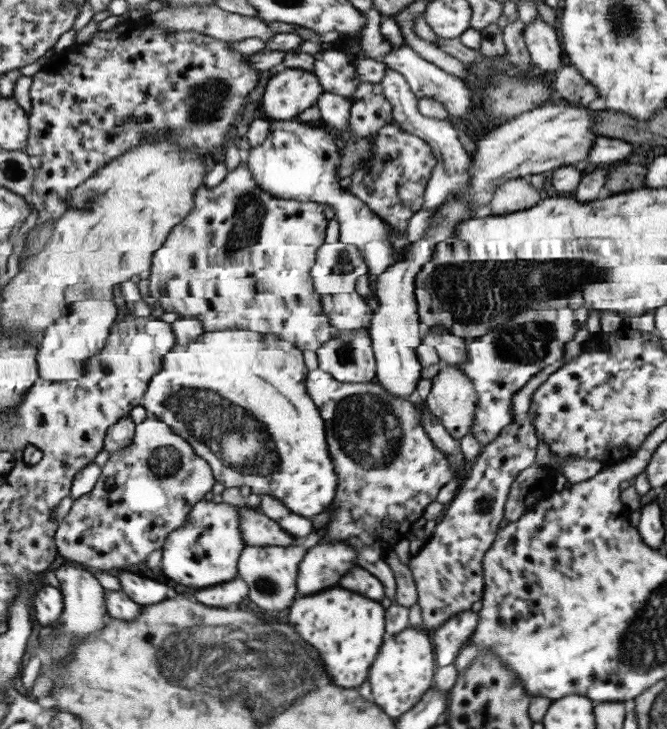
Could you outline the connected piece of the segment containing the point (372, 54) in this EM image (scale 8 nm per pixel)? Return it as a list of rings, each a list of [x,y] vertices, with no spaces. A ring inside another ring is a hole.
[[[374,6],[367,12],[367,26],[362,32],[362,41],[360,49],[369,58],[375,61],[383,62],[383,56],[394,50],[391,45],[381,34],[381,25],[385,15]]]

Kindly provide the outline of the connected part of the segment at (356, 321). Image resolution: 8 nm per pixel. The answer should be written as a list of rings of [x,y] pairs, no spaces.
[[[357,292],[322,295],[325,314],[340,331],[370,328],[374,313]]]

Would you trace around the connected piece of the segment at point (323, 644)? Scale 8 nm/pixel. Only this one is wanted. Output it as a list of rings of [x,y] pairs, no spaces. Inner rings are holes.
[[[333,588],[321,592],[321,596],[313,594],[295,600],[295,606],[291,606],[287,612],[291,612],[291,624],[299,628],[299,634],[319,652],[323,652],[323,660],[335,684],[353,688],[367,682],[369,670],[387,634],[383,604],[345,588]]]

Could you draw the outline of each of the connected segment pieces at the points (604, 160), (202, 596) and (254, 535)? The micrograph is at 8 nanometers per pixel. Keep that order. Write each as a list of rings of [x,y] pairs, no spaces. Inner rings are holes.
[[[598,137],[594,141],[594,147],[591,149],[590,158],[587,160],[585,168],[611,166],[633,151],[634,146],[627,141],[611,137]]]
[[[239,577],[231,582],[201,589],[199,592],[195,592],[193,596],[195,596],[193,600],[201,602],[201,604],[217,606],[217,608],[227,608],[227,606],[237,604],[243,598],[250,596],[249,584]]]
[[[241,507],[243,541],[247,546],[295,546],[297,538],[259,509]]]

